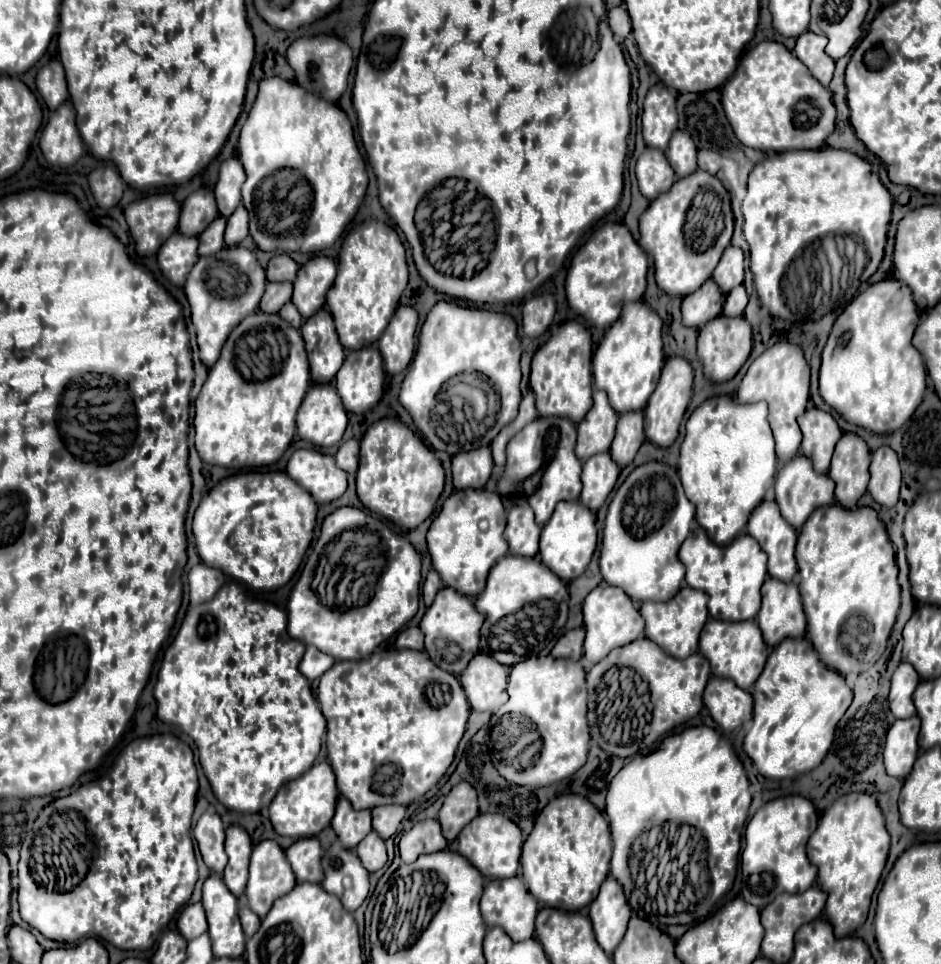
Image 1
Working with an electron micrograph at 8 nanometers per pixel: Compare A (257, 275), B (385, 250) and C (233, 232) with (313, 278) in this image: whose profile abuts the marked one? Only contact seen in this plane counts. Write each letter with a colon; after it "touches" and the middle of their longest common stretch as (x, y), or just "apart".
A: apart
B: touches (332, 284)
C: apart

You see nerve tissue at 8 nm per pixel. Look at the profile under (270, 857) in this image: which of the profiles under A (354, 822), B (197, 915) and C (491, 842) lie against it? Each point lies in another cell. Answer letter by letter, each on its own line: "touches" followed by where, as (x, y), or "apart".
A: apart
B: apart
C: apart

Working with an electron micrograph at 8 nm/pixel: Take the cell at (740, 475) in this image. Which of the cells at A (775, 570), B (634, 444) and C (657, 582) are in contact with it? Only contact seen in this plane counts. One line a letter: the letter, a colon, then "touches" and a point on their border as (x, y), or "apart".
A: touches (752, 513)
B: apart
C: touches (685, 493)

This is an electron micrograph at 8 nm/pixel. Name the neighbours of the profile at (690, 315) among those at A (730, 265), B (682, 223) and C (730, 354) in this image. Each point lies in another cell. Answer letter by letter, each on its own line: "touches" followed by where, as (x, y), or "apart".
A: touches (718, 286)
B: touches (697, 289)
C: touches (709, 321)

